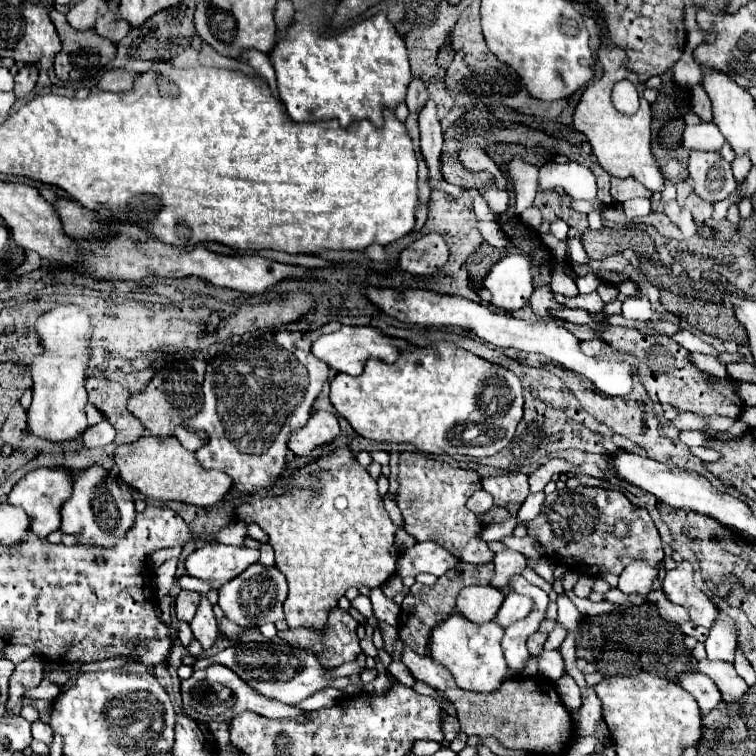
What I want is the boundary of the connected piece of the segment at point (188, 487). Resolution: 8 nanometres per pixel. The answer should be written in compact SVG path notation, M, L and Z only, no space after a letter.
M146 435L134 443L118 445L114 451L114 463L122 483L152 501L182 501L196 507L212 507L232 487L230 477L226 473L206 471L198 467L194 453L186 451L176 437L160 441L152 435Z

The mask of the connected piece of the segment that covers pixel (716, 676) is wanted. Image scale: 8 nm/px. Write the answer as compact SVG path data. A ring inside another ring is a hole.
M708 659L700 661L700 673L706 673L722 693L722 699L728 703L740 703L748 691L744 679L738 677L734 667L728 663L708 663Z

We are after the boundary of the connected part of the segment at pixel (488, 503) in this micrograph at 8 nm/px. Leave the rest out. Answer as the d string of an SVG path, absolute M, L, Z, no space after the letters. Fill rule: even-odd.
M484 489L476 491L476 493L474 493L474 495L468 499L466 507L468 507L472 513L486 513L486 511L492 507L492 499L490 499L490 493L486 493Z

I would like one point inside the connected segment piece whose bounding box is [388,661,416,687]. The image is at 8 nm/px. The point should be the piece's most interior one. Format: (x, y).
(399, 671)

